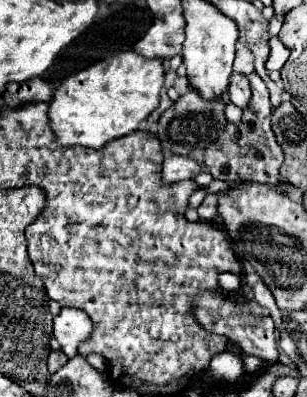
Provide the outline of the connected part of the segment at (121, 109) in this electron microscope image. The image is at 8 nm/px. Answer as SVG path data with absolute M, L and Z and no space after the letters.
M119 52L69 78L65 78L49 104L49 122L57 144L103 148L109 140L123 138L159 106L159 92L165 80L161 60L149 60L137 52Z

